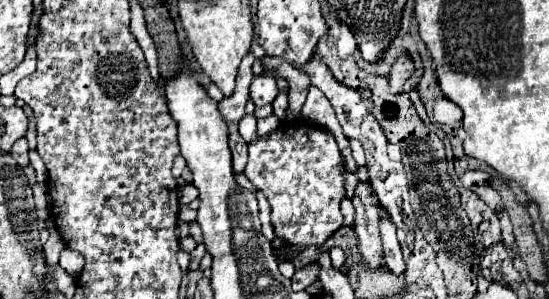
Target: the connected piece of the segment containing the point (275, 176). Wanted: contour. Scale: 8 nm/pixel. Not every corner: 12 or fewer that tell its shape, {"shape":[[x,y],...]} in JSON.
{"shape":[[303,121],[249,145],[245,175],[297,251],[343,225],[341,153]]}

